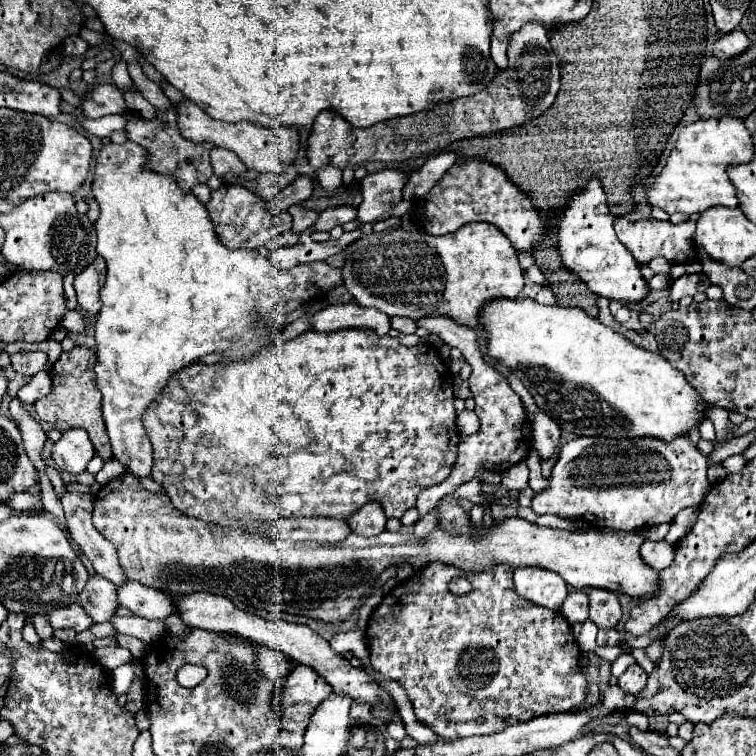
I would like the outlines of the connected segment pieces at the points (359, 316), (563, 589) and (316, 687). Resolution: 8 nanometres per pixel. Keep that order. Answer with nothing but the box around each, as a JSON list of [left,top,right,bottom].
[[310,303,390,335],[514,567,568,611],[276,665,332,753]]

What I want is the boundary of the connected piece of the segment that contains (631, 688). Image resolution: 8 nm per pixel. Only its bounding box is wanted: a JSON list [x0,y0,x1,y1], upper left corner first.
[618,667,648,695]

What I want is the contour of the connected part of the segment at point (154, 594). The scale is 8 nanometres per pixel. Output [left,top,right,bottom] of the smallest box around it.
[116,581,176,619]

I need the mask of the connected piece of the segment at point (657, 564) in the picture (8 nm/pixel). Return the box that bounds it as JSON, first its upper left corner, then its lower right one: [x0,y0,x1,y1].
[640,539,674,571]

